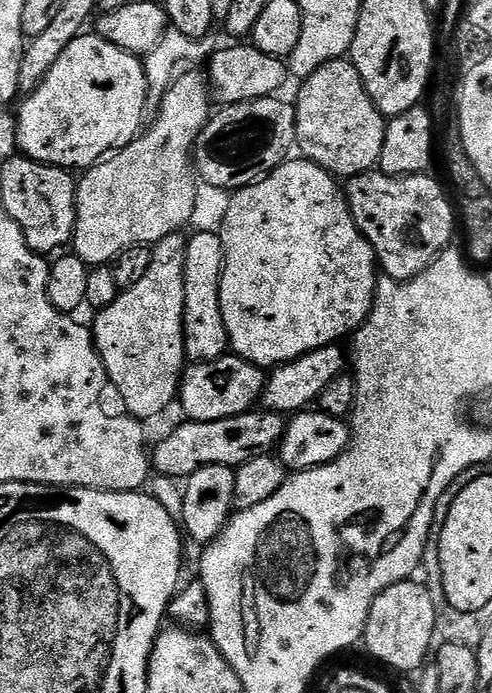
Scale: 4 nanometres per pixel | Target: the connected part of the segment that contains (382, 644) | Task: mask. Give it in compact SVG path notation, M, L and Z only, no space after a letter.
M409 578L382 590L382 594L378 594L378 598L374 598L374 602L370 606L368 621L364 627L362 644L363 647L368 647L368 652L374 659L381 660L386 667L397 668L400 672L412 672L415 668L420 670L425 667L424 659L427 658L428 651L430 651L429 656L433 651L432 636L434 640L436 635L436 607L428 585L419 579Z

